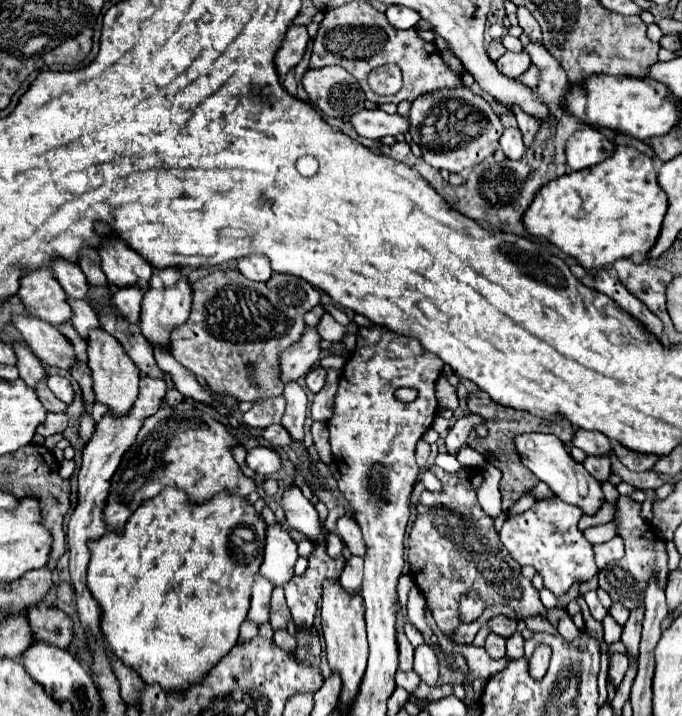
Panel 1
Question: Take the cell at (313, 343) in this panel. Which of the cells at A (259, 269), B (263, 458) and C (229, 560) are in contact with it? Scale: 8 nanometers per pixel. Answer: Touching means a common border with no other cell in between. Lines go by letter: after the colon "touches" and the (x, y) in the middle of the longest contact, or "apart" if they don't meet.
A: apart
B: apart
C: apart

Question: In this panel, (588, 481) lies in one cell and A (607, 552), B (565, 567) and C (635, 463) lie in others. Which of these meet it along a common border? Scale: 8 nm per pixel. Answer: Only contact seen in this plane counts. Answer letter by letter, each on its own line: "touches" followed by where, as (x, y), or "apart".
A: apart
B: touches (568, 502)
C: apart

